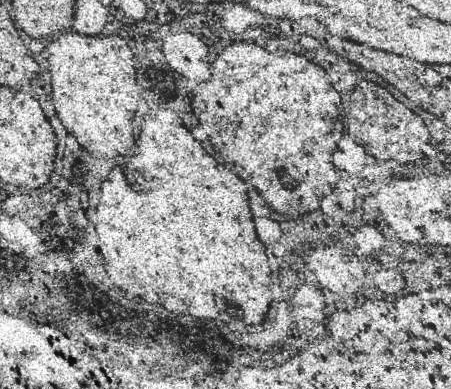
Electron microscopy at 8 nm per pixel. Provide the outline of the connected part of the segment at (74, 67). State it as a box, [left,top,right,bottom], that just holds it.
[46,31,138,157]

